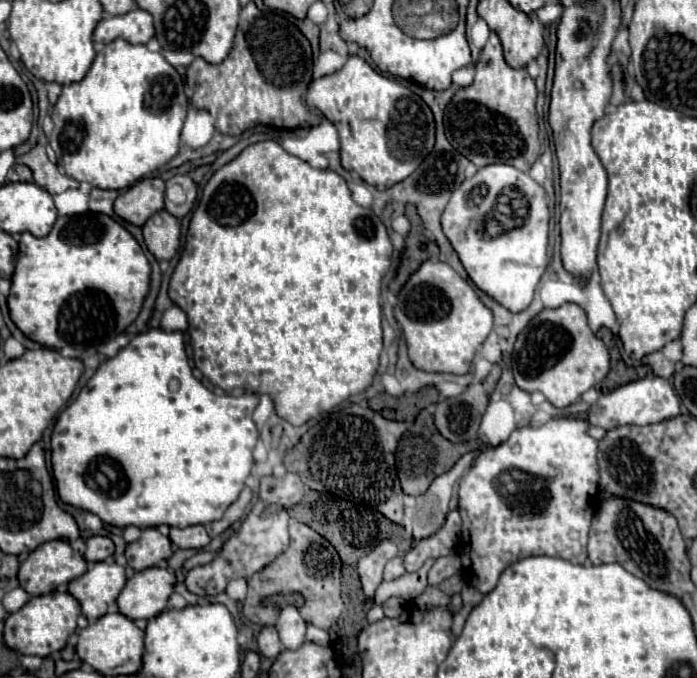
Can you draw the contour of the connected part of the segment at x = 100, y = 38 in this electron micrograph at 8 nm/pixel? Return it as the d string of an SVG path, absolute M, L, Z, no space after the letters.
M133 8L131 12L121 16L105 16L93 32L93 42L109 44L115 38L123 38L129 44L147 44L153 34L155 30L151 14L141 8Z

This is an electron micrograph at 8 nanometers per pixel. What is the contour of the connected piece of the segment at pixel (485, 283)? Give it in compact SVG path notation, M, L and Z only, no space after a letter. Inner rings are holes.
M509 164L481 168L453 192L441 226L479 290L511 312L521 312L531 304L547 268L549 210L545 190L527 172Z

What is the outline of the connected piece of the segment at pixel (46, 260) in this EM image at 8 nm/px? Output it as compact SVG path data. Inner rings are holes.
M79 214L79 216L59 216L57 222L53 224L51 232L43 238L35 238L29 232L21 234L19 240L19 252L17 252L17 260L15 260L15 272L11 278L11 294L7 296L7 304L9 304L9 316L15 322L15 326L33 342L39 342L47 348L55 348L61 350L65 346L73 346L73 348L97 348L109 340L113 340L115 336L119 336L139 314L141 304L145 294L149 292L149 274L151 274L151 266L141 250L141 246L137 244L137 240L121 226L117 224L113 218L109 218L107 214Z

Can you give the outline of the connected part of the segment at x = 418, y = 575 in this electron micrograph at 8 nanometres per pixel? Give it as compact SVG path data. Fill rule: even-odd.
M434 559L427 560L423 568L417 570L417 572L413 572L413 574L403 574L399 580L383 582L383 584L377 588L375 596L373 596L375 604L381 606L381 604L385 604L391 596L399 596L399 598L403 598L403 600L413 600L415 596L419 596L419 594L425 590L425 586L427 586L427 572L429 572L434 562Z

